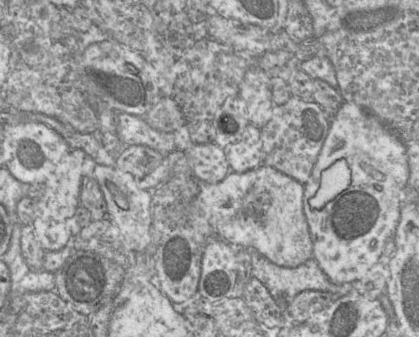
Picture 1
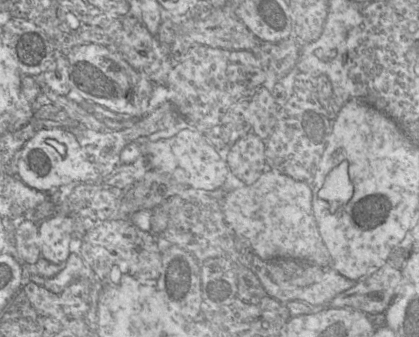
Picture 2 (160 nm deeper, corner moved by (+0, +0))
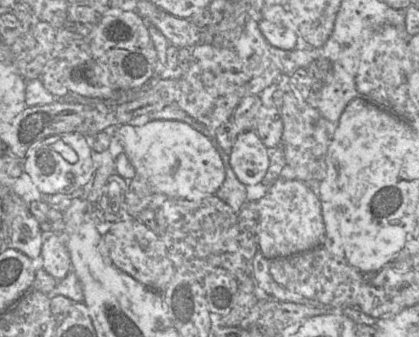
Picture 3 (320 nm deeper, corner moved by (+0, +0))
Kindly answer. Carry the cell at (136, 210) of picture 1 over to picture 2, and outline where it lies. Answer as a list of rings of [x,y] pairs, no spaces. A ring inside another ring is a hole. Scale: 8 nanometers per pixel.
[[[39,128],[21,150],[16,176],[41,192],[68,184],[97,183],[102,178],[87,158],[75,132],[65,128]]]

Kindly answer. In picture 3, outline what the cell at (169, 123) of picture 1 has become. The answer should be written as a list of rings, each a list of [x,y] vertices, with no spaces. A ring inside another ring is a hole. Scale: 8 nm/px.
[[[62,232],[47,234],[42,243],[43,268],[58,281],[72,270],[72,263]]]

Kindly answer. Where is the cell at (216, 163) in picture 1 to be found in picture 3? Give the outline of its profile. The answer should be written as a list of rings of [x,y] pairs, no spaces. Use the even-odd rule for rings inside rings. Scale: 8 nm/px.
[[[151,120],[136,127],[120,125],[116,136],[133,165],[154,193],[185,200],[216,195],[225,180],[225,166],[215,142],[189,124],[175,120]]]

